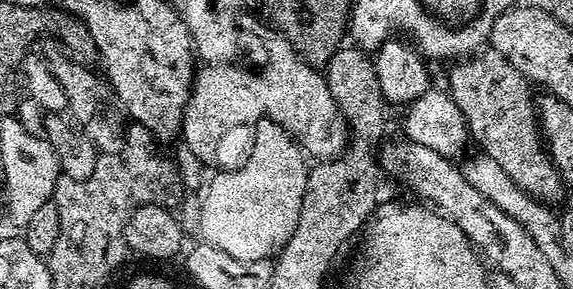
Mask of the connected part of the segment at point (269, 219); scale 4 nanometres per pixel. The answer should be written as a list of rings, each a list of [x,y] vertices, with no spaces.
[[[266,116],[254,123],[254,130],[255,139],[251,142],[247,159],[236,170],[227,170],[224,174],[212,176],[211,183],[207,186],[207,195],[203,198],[203,207],[199,210],[202,241],[206,245],[217,247],[221,252],[229,252],[229,256],[239,262],[262,262],[270,259],[282,247],[297,224],[307,187],[309,166],[308,163],[303,163],[305,158],[295,139],[286,134],[276,122],[270,122]]]

